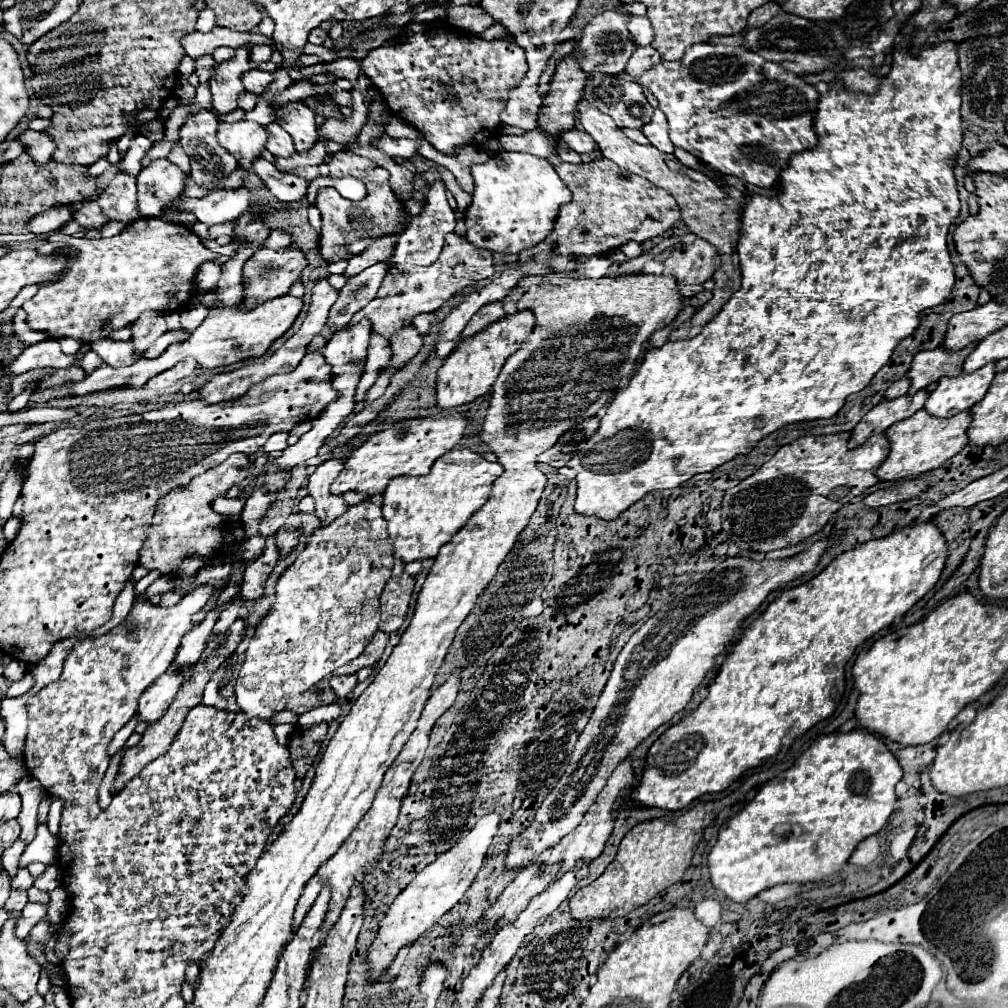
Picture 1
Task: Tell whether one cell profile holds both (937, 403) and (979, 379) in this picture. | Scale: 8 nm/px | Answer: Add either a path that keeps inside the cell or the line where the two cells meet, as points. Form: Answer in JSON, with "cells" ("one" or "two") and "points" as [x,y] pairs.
{"cells":"one","points":[[943,397],[955,394]]}

